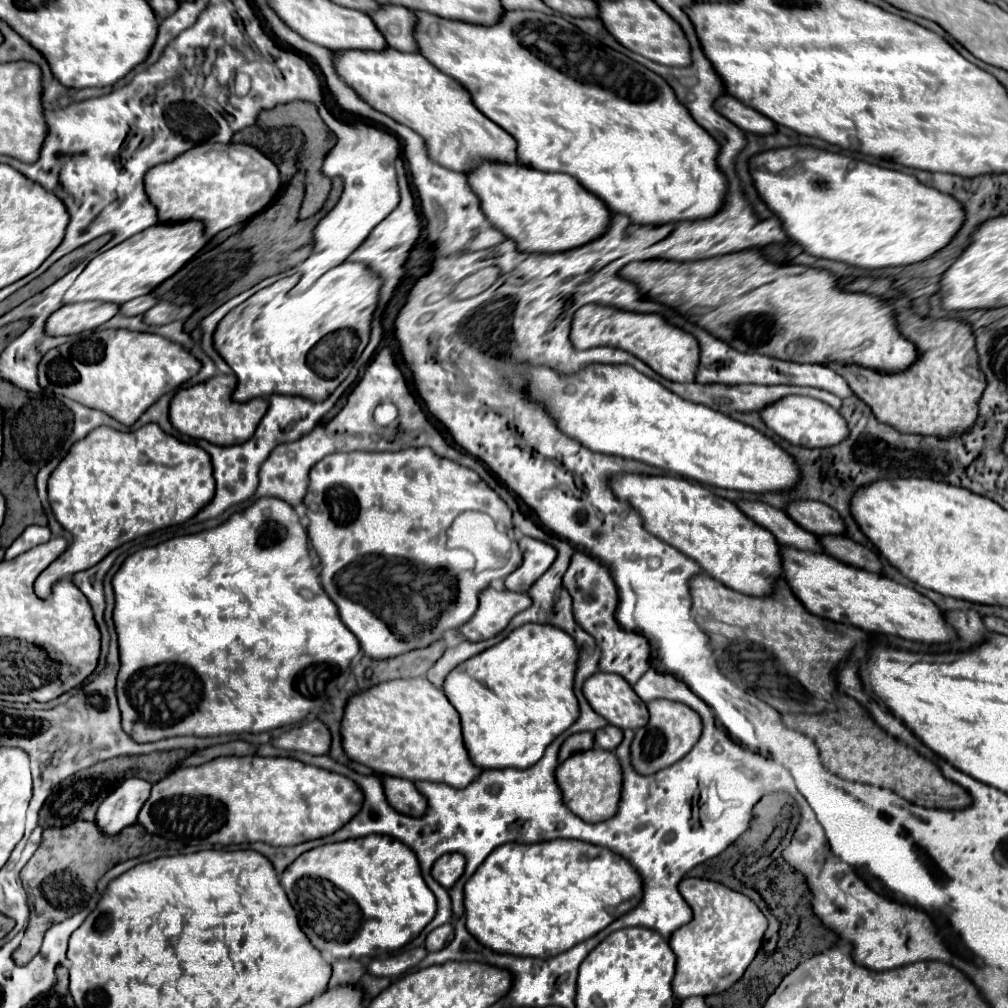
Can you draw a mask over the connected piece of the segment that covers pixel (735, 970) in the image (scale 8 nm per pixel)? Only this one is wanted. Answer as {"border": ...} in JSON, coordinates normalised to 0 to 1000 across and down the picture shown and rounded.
{"border":[[[679,871],[673,877],[673,883],[688,903],[688,911],[665,929],[665,940],[671,946],[671,968],[667,972],[669,988],[679,992],[685,988],[718,984],[748,952],[756,938],[762,913],[742,889],[728,885],[718,877],[698,871]]]}

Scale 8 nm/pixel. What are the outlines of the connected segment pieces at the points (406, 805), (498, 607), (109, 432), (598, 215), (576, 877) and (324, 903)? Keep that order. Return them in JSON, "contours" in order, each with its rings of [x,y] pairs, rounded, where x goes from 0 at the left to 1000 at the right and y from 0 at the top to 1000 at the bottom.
{"contours":[[[[377,770],[377,772],[379,772],[379,780],[381,780],[385,796],[395,806],[407,808],[407,810],[419,810],[423,806],[423,794],[413,784],[411,776],[389,772],[389,770]]],[[[482,583],[476,587],[476,601],[472,609],[454,623],[454,631],[458,631],[464,637],[476,637],[490,633],[496,629],[504,617],[518,605],[526,601],[524,589],[514,589],[506,585],[490,585]]],[[[155,421],[133,429],[115,429],[107,423],[91,427],[67,446],[48,476],[48,498],[60,522],[71,530],[71,538],[36,573],[36,591],[48,593],[54,577],[97,560],[107,548],[135,532],[185,518],[210,492],[210,458],[198,442],[179,438]]],[[[476,161],[472,167],[460,171],[468,190],[476,198],[476,206],[482,212],[482,216],[490,222],[490,226],[496,226],[500,234],[512,240],[514,248],[518,250],[558,250],[563,246],[571,246],[573,242],[581,242],[583,238],[589,238],[599,230],[605,218],[605,208],[601,202],[587,194],[581,187],[577,187],[567,175],[563,173],[546,173],[536,171],[526,165],[518,163],[506,163],[506,161]]],[[[548,833],[536,837],[494,839],[460,879],[460,901],[464,925],[482,940],[494,946],[518,950],[550,950],[563,940],[583,933],[605,915],[625,905],[637,893],[637,873],[633,865],[613,847],[597,839],[573,833]]],[[[367,827],[367,829],[361,829],[361,831],[349,831],[349,833],[343,833],[343,835],[333,835],[333,837],[321,837],[321,839],[315,839],[312,843],[306,843],[302,845],[300,849],[296,849],[280,867],[280,879],[296,907],[296,913],[298,913],[298,919],[302,923],[302,927],[306,929],[306,933],[312,937],[312,940],[315,940],[317,944],[327,944],[331,950],[345,950],[345,952],[357,952],[357,950],[371,950],[373,946],[381,946],[381,944],[391,944],[391,942],[397,942],[399,938],[403,938],[407,933],[411,933],[421,921],[425,915],[429,915],[431,907],[433,907],[433,889],[429,887],[429,883],[423,879],[419,867],[417,867],[417,857],[415,857],[415,851],[413,847],[403,839],[399,837],[397,833],[389,831],[389,829],[381,829],[381,827]]]]}

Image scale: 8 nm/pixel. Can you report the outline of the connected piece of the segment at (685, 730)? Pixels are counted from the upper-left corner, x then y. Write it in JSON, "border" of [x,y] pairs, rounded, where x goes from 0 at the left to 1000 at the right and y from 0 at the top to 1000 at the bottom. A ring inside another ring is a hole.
{"border":[[[647,694],[641,700],[645,706],[645,716],[639,722],[631,724],[631,730],[625,740],[627,760],[633,768],[639,768],[639,770],[651,768],[653,764],[663,762],[675,752],[679,752],[688,742],[688,738],[696,728],[694,710],[681,698],[667,696],[667,694]]]}

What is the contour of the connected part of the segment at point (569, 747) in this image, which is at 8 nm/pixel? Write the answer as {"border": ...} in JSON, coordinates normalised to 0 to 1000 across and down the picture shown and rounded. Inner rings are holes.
{"border":[[[573,726],[573,728],[567,728],[567,730],[563,730],[563,732],[560,734],[560,738],[556,740],[554,754],[560,756],[560,754],[565,752],[567,748],[585,744],[587,740],[589,740],[589,728],[587,728],[587,726]]]}

